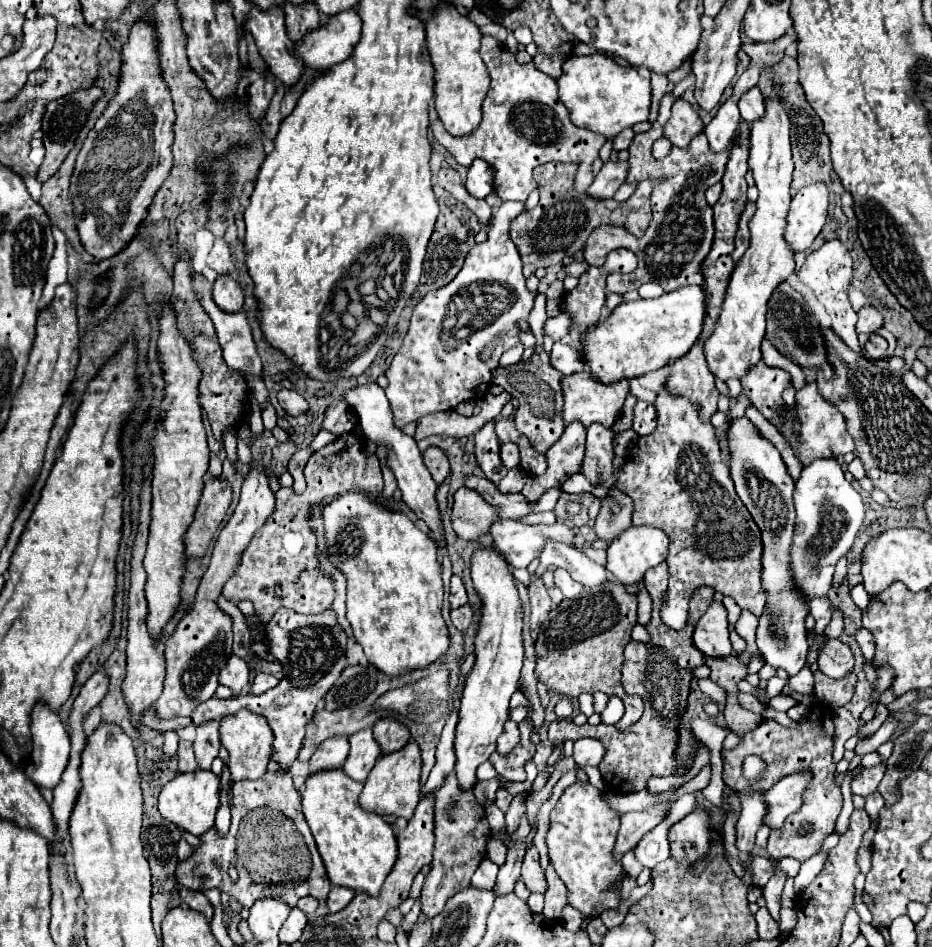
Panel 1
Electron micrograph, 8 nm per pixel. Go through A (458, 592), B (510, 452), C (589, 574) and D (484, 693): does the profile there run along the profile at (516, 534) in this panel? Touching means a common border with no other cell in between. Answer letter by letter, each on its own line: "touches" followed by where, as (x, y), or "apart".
A: apart
B: apart
C: touches (553, 539)
D: touches (501, 556)

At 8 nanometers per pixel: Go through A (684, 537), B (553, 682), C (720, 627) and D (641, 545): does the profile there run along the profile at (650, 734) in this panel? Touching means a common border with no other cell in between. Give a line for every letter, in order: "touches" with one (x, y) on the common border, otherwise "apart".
A: touches (688, 603)
B: touches (628, 694)
C: touches (693, 633)
D: touches (651, 568)

